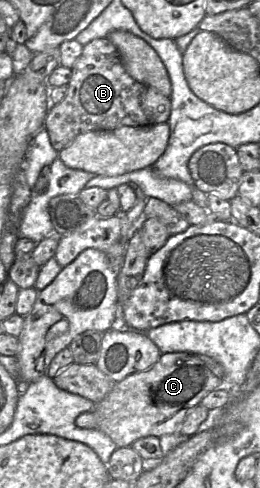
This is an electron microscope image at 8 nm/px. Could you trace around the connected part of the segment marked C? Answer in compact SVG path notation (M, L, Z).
M185 352L161 354L158 361L149 369L133 373L115 384L114 388L99 403L93 411L81 413L76 417L76 426L84 429L97 429L108 435L117 447L131 446L136 440L156 436L173 438L178 436L178 430L187 413L211 391L225 384L225 371L214 359Z

